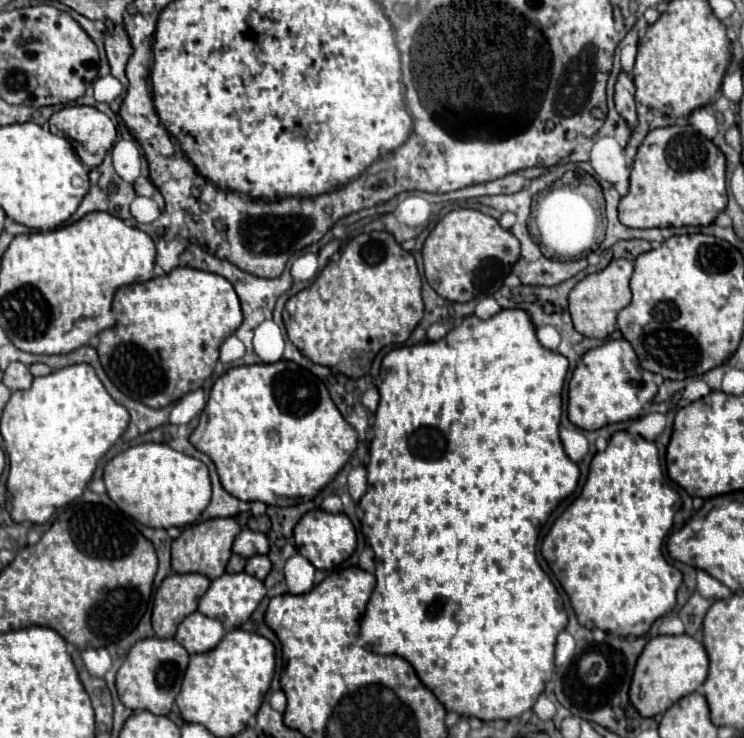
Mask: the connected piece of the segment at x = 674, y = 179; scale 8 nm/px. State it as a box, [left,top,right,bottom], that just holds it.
[619,124,727,228]

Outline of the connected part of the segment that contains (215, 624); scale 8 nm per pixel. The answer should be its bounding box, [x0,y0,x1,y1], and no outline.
[175,612,225,654]

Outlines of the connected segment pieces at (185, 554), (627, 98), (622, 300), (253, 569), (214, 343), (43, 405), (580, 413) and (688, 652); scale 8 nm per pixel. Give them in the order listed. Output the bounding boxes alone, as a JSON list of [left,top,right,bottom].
[[171,518,239,580],[615,70,637,128],[569,258,633,338],[245,554,271,580],[97,268,243,408],[1,364,129,524],[567,339,657,430],[629,634,709,718]]

